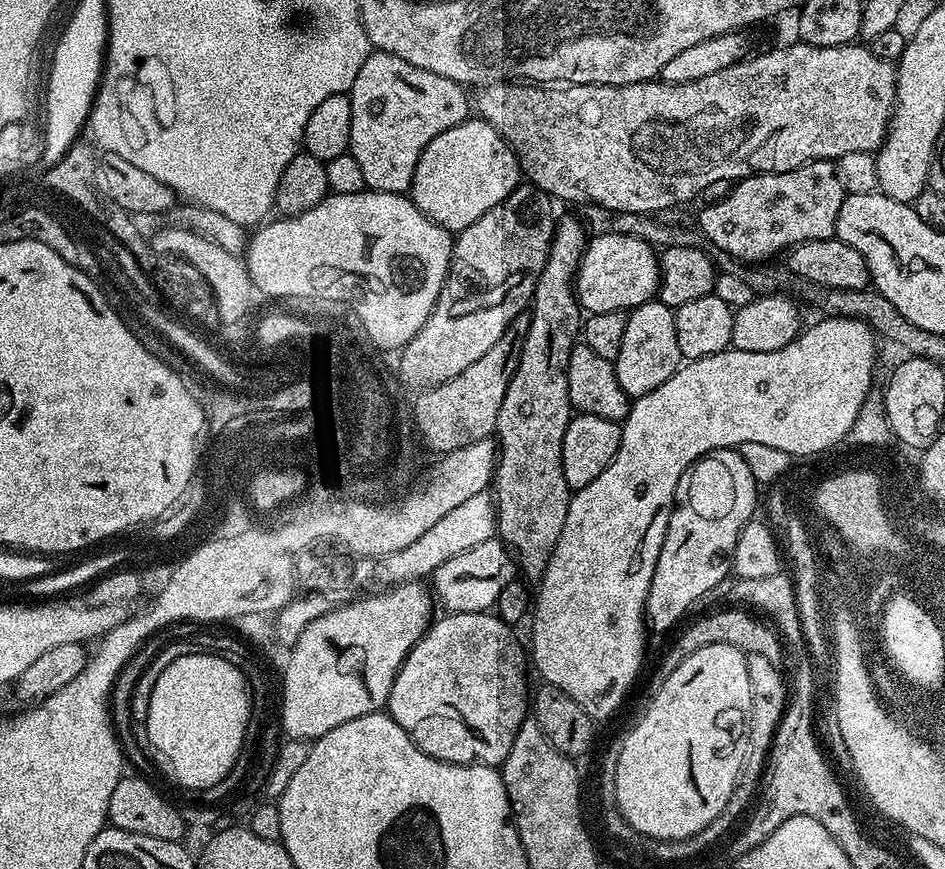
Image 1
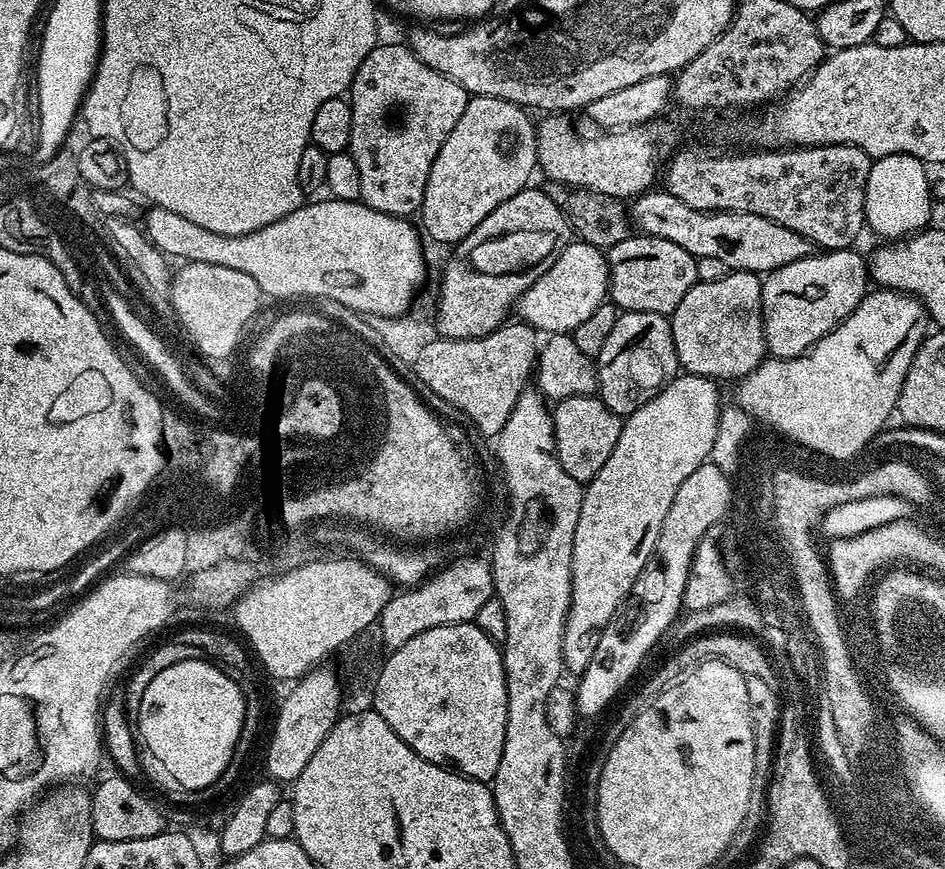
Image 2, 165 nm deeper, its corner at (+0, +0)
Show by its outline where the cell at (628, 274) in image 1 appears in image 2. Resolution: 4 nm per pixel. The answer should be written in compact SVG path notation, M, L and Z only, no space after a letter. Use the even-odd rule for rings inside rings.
M569 242L562 250L562 254L558 254L554 266L550 266L550 270L546 270L546 274L542 274L542 278L538 278L538 282L534 282L534 286L530 286L530 290L526 290L520 297L518 301L519 319L544 334L571 334L575 328L582 326L582 322L586 322L586 318L590 318L590 314L594 314L594 310L598 310L598 306L605 304L607 296L607 255L593 245Z

